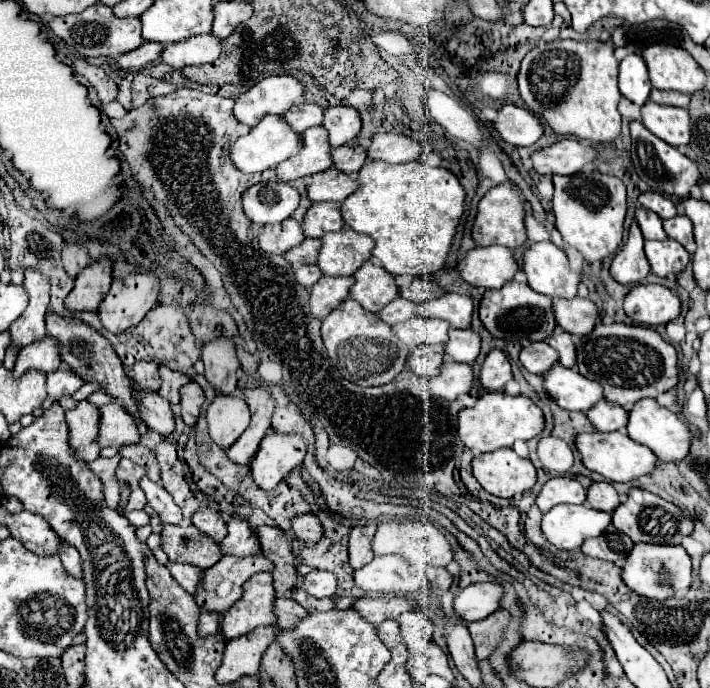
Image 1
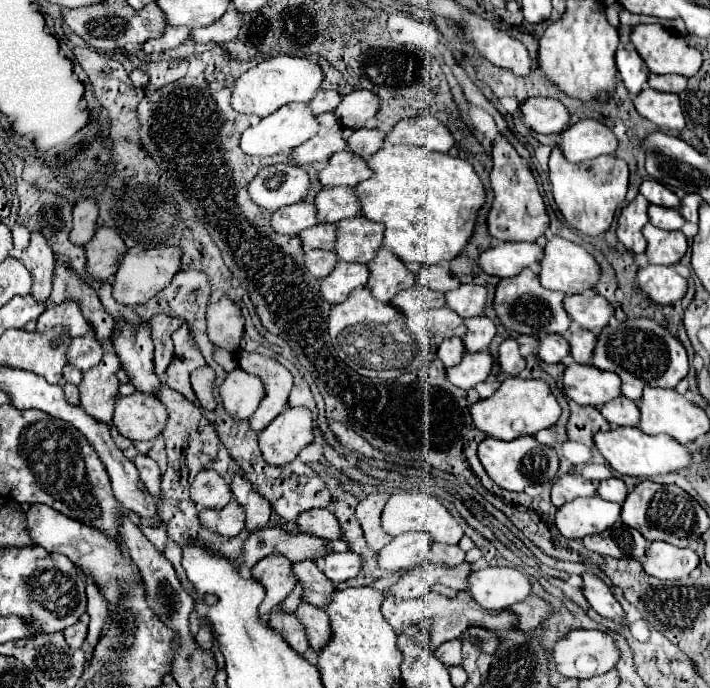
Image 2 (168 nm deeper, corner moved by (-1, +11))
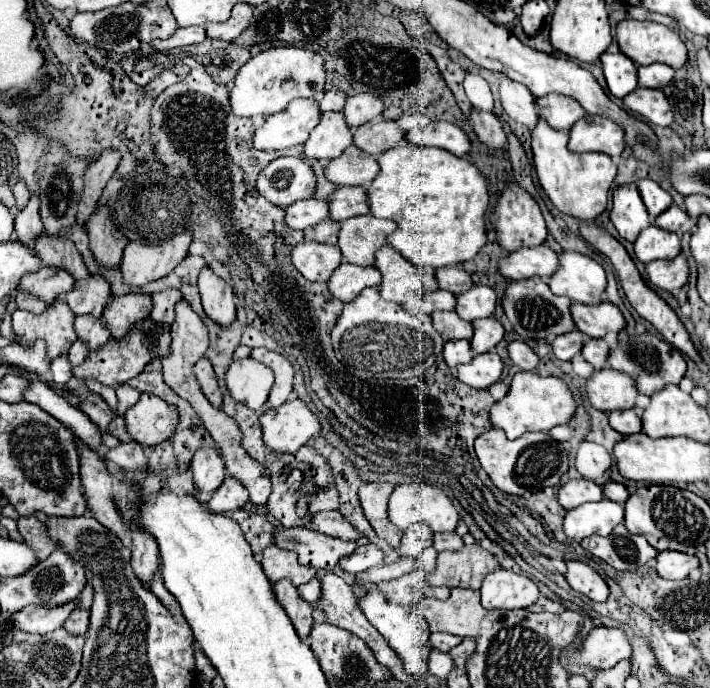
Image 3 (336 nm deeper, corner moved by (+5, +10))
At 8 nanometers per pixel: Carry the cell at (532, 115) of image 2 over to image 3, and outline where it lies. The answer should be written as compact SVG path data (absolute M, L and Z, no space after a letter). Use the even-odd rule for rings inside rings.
M555 93L537 99L537 107L539 107L539 117L549 125L553 125L553 129L557 131L569 131L571 125L585 115L583 107L577 101Z

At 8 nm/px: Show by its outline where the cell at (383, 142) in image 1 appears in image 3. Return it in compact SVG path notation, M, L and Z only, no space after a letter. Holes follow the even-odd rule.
M431 121L423 129L407 131L405 139L413 145L427 145L427 147L445 149L457 157L467 155L471 149L467 135L457 125L447 123L447 121Z

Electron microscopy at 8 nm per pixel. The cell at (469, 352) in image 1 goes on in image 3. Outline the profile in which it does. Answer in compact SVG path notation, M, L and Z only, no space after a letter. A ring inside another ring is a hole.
M493 317L489 319L477 319L473 321L473 337L471 337L471 351L475 355L485 353L493 349L503 337L503 325L495 321Z

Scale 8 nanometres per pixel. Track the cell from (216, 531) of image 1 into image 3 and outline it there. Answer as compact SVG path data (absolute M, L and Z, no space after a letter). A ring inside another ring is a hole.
M199 449L191 459L193 483L199 493L215 493L225 479L225 465L215 449Z

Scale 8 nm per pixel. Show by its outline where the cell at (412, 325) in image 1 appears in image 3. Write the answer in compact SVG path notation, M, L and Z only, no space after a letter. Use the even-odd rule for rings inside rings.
M437 311L431 313L433 327L445 341L449 339L471 339L473 337L473 327L469 321L463 321L455 311Z

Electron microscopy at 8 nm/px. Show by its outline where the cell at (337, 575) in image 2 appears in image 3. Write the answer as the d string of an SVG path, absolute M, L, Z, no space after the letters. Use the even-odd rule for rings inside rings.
M367 543L363 547L357 547L349 557L341 559L339 561L339 567L345 571L345 573L351 573L351 575L357 575L361 571L367 571L369 567L375 567L375 565L381 565L383 561L383 553L373 545L373 543Z

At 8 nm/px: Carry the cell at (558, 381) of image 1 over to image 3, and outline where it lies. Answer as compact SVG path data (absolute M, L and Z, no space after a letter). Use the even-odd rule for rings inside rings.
M599 369L585 383L585 395L591 407L599 411L615 411L615 409L631 409L635 407L637 389L633 379L621 371Z

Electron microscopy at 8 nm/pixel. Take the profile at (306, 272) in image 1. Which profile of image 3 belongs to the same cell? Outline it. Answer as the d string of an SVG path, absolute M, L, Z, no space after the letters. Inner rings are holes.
M305 241L297 245L291 251L291 261L297 267L297 271L307 279L307 281L329 281L331 273L341 265L341 253L335 245L325 245L325 243L315 243L315 241Z

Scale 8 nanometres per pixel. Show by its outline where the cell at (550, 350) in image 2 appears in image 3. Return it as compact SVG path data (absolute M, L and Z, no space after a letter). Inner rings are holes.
M569 331L565 335L559 335L553 339L551 343L551 349L553 349L553 355L561 361L569 361L571 357L575 357L577 353L581 353L581 347L583 347L583 339L585 335L581 331Z

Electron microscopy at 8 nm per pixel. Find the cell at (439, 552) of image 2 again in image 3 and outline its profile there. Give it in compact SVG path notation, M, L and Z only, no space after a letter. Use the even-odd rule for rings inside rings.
M435 533L433 547L437 551L459 551L463 547L463 539L457 533Z

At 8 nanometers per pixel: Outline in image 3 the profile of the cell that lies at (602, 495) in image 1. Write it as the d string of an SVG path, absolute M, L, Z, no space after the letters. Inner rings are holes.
M607 481L603 485L603 497L609 499L609 501L617 501L617 503L625 503L629 493L627 493L627 487L623 483L617 483L617 481Z

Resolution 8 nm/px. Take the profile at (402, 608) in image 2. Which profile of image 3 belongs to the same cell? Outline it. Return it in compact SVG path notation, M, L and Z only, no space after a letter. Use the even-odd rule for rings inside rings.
M415 569L413 573L407 573L399 579L385 581L377 589L385 595L387 601L395 601L397 605L417 605L423 597L423 571Z

